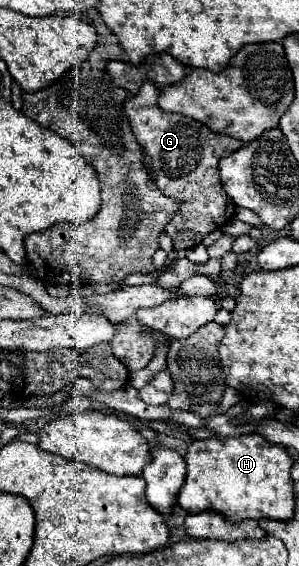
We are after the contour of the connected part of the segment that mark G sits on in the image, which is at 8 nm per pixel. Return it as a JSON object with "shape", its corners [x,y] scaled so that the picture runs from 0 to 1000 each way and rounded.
{"shape":[[[485,143],[458,168],[418,182],[438,231],[478,267],[478,292],[498,313],[525,323],[532,337],[579,355],[612,355],[599,376],[572,383],[552,412],[579,422],[585,440],[639,440],[679,426],[679,419],[719,405],[739,405],[786,383],[786,359],[759,348],[732,323],[732,281],[786,270],[806,253],[766,239],[726,239],[666,221],[652,210],[625,210],[585,200],[545,200],[525,186],[525,150]]]}

